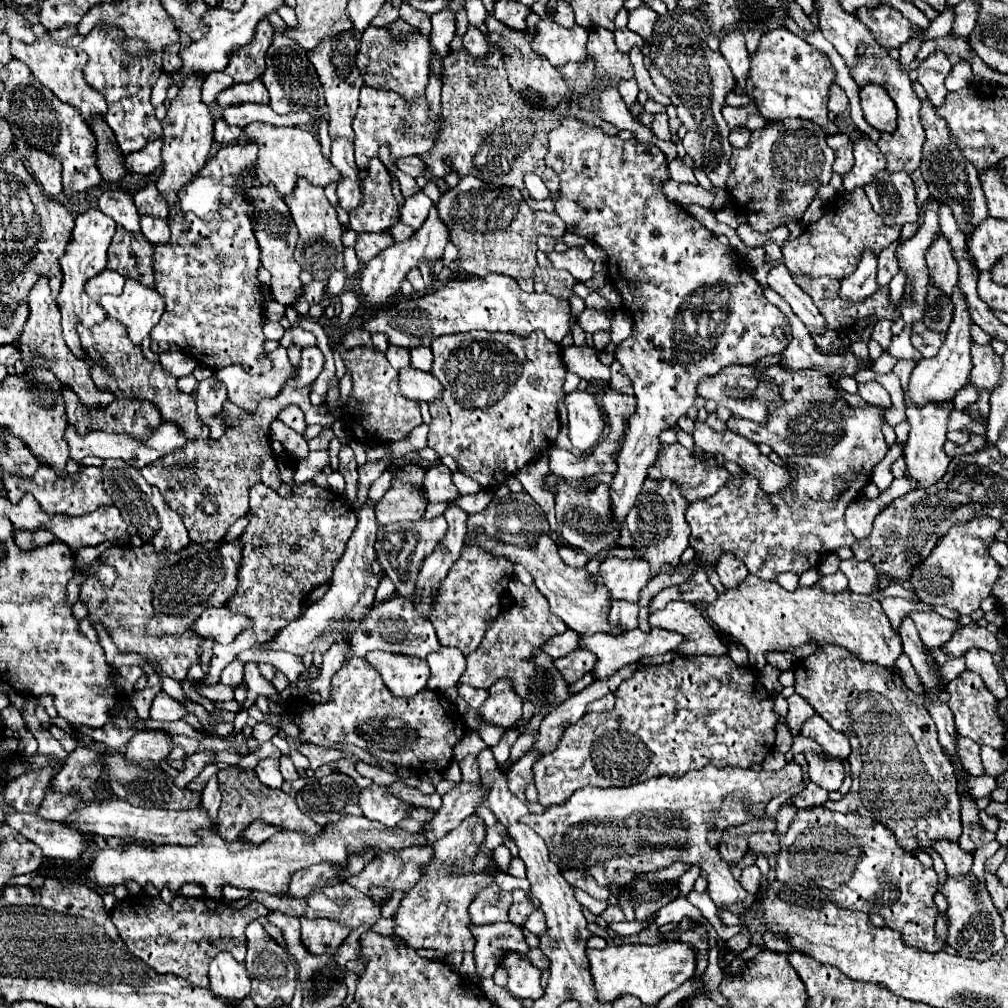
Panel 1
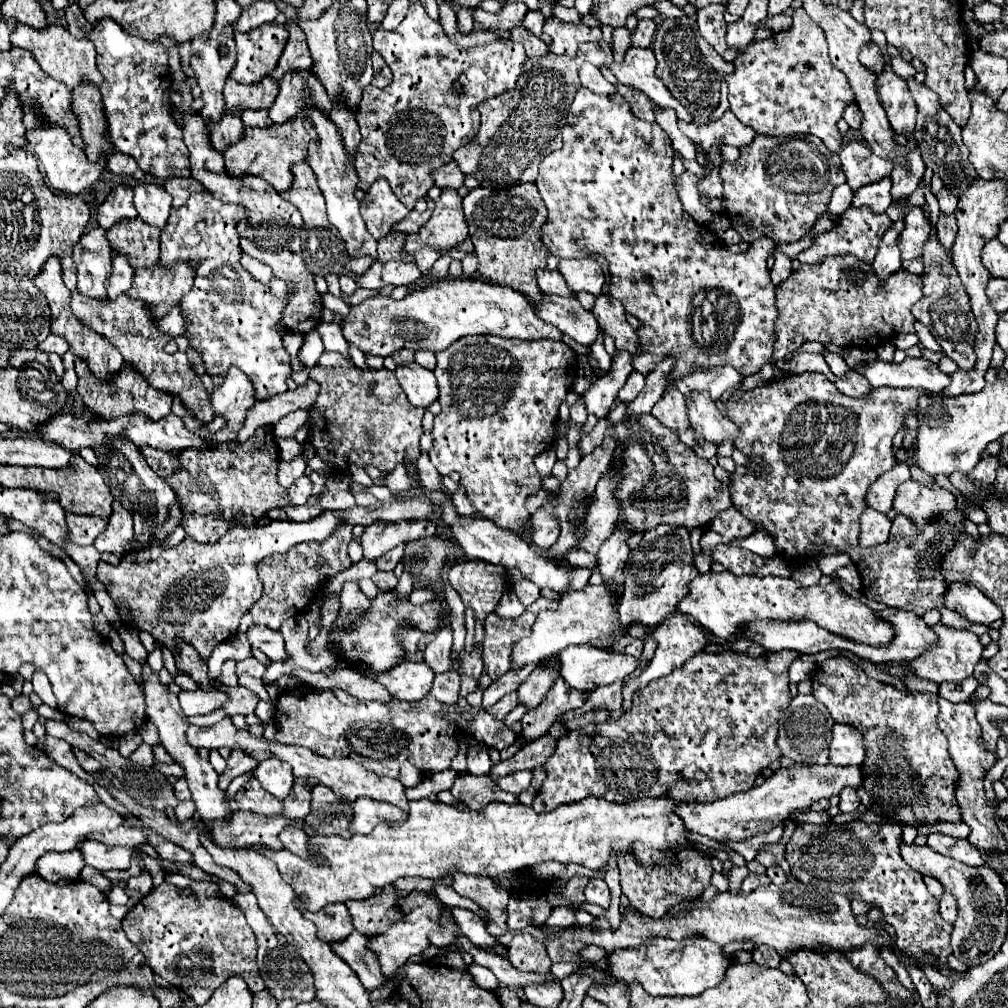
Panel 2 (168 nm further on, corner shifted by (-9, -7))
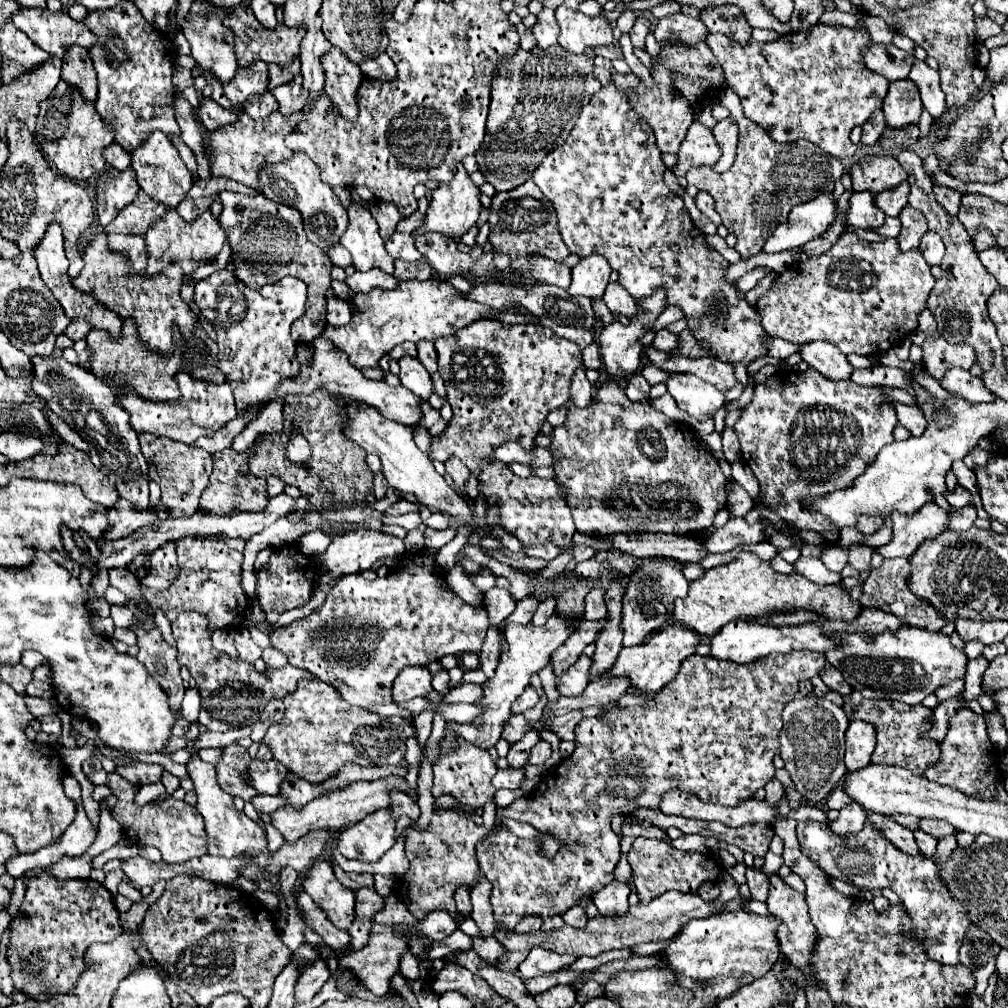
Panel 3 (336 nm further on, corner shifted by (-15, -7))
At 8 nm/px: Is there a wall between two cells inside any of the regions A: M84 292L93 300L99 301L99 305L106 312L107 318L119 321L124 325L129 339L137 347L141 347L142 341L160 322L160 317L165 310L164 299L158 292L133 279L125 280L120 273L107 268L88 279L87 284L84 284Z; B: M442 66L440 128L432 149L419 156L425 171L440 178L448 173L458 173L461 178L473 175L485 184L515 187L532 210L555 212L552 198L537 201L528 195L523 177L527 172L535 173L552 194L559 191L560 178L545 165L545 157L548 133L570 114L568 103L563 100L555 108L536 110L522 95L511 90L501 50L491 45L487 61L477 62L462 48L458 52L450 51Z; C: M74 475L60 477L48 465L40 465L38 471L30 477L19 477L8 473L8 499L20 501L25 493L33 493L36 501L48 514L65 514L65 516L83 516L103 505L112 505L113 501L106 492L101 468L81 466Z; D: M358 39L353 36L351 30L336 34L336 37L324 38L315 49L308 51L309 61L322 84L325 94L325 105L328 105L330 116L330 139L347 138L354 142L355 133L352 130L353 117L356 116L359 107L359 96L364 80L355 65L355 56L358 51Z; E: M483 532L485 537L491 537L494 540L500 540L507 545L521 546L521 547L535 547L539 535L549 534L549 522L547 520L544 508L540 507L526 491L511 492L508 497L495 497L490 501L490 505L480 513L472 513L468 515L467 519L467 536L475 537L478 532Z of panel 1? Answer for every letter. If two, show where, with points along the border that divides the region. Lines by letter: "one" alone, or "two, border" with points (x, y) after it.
A: two, border (125, 280), (122, 290), (118, 295), (104, 294), (99, 300)
B: one
C: one
D: one
E: one

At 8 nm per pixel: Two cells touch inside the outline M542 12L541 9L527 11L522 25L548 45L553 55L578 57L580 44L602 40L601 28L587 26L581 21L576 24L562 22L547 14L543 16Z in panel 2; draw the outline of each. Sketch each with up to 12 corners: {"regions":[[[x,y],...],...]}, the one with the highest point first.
{"regions":[[[527,11],[522,25],[546,45],[550,35],[543,30],[547,14]],[[547,16],[553,55],[578,57],[579,45],[602,40],[601,28]]]}

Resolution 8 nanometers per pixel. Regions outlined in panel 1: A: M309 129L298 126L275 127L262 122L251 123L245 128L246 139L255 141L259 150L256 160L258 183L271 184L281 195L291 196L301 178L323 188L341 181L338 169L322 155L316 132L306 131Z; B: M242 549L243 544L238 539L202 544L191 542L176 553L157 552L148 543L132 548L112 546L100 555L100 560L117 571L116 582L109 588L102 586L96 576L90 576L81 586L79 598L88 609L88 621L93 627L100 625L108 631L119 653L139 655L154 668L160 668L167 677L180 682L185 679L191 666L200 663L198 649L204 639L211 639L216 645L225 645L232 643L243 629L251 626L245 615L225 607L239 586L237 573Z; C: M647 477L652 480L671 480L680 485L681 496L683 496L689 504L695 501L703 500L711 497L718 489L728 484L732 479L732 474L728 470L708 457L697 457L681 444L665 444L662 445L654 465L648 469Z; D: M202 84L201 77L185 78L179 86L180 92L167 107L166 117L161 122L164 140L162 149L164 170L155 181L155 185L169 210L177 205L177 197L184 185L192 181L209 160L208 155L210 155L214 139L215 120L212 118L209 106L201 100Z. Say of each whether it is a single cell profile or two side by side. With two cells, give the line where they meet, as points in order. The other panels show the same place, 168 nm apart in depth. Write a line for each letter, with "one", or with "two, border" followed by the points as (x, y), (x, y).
A: one
B: two, border (224, 606), (213, 605), (207, 607), (190, 626), (203, 639)
C: one
D: one

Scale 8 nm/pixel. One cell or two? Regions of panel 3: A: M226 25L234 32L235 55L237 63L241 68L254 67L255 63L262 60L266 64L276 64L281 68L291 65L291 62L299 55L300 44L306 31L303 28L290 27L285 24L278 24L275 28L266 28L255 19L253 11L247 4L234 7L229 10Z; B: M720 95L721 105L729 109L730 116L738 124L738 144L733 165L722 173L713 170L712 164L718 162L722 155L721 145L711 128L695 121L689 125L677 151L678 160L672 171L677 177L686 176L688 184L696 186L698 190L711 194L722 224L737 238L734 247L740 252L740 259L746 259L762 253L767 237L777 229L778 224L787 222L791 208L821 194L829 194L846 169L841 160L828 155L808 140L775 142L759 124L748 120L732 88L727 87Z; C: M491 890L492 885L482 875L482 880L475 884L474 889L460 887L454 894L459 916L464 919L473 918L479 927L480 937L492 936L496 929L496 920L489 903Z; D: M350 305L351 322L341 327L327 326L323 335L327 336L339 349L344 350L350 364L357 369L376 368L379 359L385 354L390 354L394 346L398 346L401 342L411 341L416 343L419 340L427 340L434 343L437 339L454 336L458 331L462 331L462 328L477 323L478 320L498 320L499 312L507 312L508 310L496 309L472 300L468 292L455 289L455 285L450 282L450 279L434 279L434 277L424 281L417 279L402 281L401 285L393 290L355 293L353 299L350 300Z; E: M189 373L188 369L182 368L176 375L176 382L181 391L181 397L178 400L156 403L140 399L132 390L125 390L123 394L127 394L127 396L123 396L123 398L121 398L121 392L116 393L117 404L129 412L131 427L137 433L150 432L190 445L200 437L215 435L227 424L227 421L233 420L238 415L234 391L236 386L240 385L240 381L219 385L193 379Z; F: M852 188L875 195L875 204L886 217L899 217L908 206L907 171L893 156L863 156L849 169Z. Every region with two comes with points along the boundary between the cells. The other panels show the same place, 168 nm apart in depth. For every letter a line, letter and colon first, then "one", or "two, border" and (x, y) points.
A: one
B: two, border (711, 167), (709, 165), (694, 166), (686, 172), (686, 175)
C: two, border (470, 889), (470, 915), (472, 917)
D: one
E: one
F: two, border (906, 181), (903, 180), (890, 188), (880, 191), (876, 195)

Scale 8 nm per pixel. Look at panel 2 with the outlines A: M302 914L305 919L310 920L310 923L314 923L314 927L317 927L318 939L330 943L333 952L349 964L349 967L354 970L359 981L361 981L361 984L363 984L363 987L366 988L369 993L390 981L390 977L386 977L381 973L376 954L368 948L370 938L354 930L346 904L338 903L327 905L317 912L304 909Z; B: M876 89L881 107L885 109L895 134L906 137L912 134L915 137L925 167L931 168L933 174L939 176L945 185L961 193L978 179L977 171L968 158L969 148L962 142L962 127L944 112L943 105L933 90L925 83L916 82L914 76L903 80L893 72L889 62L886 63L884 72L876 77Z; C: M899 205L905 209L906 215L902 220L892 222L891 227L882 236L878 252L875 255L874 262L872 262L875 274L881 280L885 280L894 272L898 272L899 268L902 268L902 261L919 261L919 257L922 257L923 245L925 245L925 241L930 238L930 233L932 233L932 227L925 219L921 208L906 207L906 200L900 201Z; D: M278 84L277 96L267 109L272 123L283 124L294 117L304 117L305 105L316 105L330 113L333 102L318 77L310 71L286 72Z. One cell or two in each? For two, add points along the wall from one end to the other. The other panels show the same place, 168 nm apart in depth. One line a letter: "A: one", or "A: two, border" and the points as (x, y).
A: two, border (354, 931), (351, 931), (338, 942), (330, 943)
B: two, border (906, 81), (917, 109), (913, 134)
C: two, border (902, 220), (902, 228), (897, 237), (897, 246), (902, 260)
D: one

